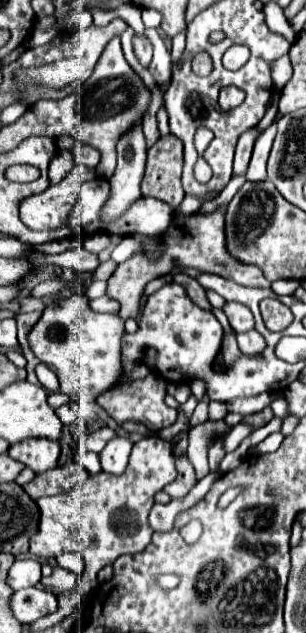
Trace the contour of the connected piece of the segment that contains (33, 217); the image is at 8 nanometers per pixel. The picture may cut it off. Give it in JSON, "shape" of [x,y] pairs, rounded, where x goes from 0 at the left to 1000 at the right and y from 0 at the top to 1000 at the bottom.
{"shape":[[[245,262],[193,291],[173,291],[147,303],[95,310],[95,313],[82,313],[82,319],[69,319],[69,325],[62,325],[69,351],[95,363],[180,363],[180,360],[199,360],[212,354],[212,348],[219,348],[225,332],[239,329],[239,322],[258,313],[258,294],[278,284],[304,284],[304,281],[310,281],[310,269],[297,269],[284,262]]]}

